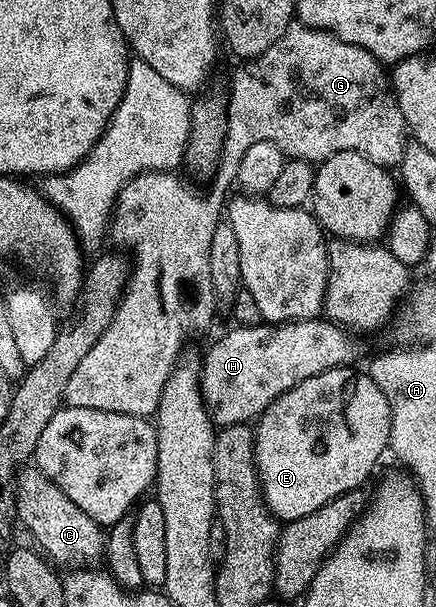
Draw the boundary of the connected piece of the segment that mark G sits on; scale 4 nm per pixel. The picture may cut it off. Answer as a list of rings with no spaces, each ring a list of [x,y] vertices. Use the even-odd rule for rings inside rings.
[[[293,21],[263,55],[248,58],[240,65],[243,66],[234,73],[227,95],[227,134],[209,189],[200,193],[192,180],[180,177],[180,172],[166,171],[141,173],[127,182],[117,196],[111,218],[111,241],[113,237],[115,244],[122,245],[117,246],[122,250],[133,249],[129,281],[117,303],[113,321],[103,335],[99,335],[95,347],[79,359],[79,367],[75,367],[71,379],[67,379],[66,406],[126,413],[146,419],[156,414],[159,395],[163,395],[163,387],[186,348],[185,336],[207,328],[213,321],[213,312],[218,312],[217,297],[211,287],[211,235],[215,235],[219,223],[217,216],[224,212],[225,195],[237,182],[240,160],[252,144],[275,142],[286,158],[299,158],[314,165],[347,150],[355,150],[388,169],[401,163],[407,144],[407,126],[382,62],[365,48],[347,44],[333,33]]]

